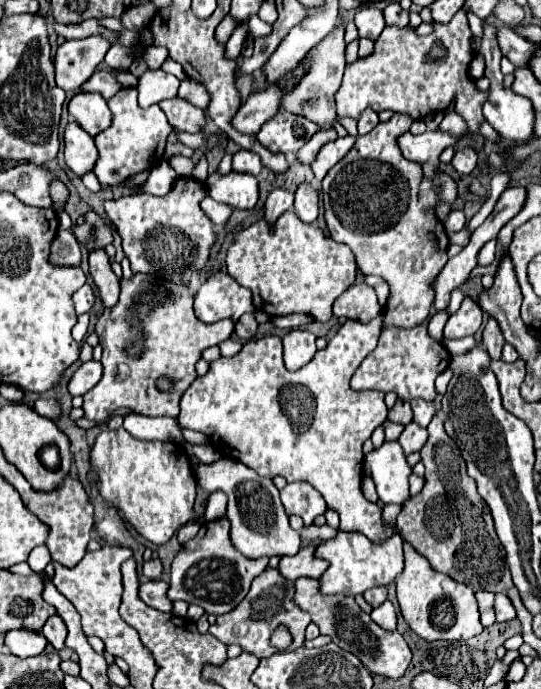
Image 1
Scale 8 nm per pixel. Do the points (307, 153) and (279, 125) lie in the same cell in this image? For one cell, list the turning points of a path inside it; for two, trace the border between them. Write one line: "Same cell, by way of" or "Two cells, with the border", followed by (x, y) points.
Two cells, with the border (295, 156), (297, 151), (317, 131), (320, 131), (320, 128)

